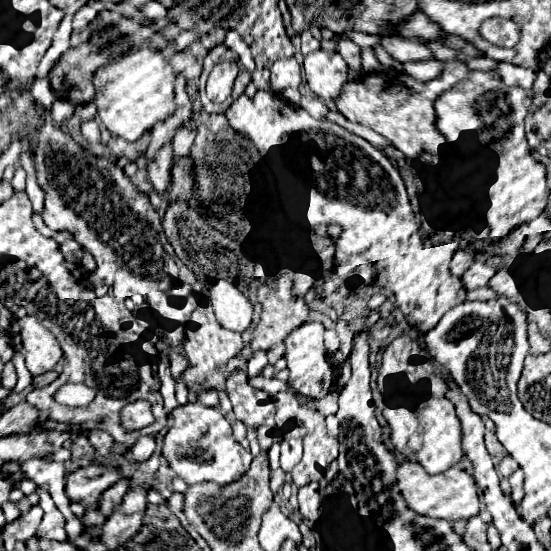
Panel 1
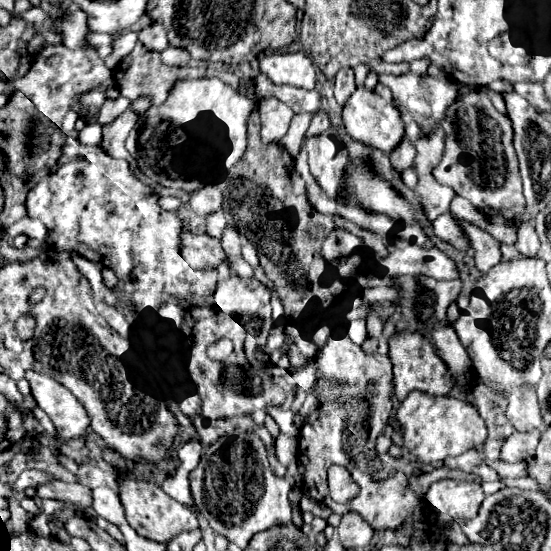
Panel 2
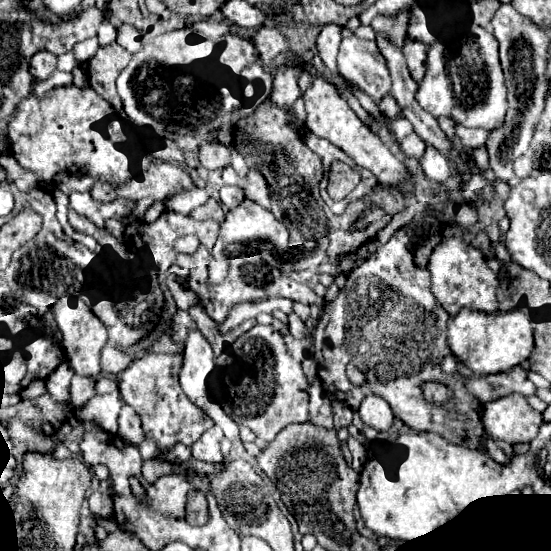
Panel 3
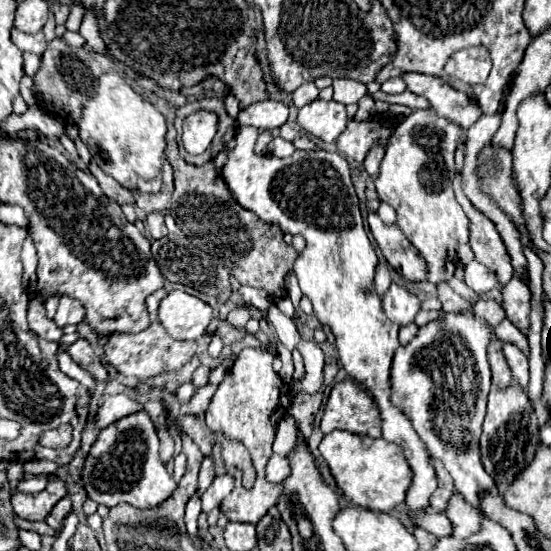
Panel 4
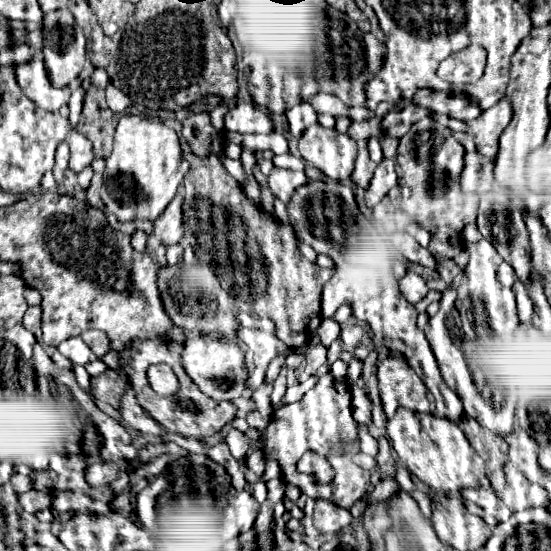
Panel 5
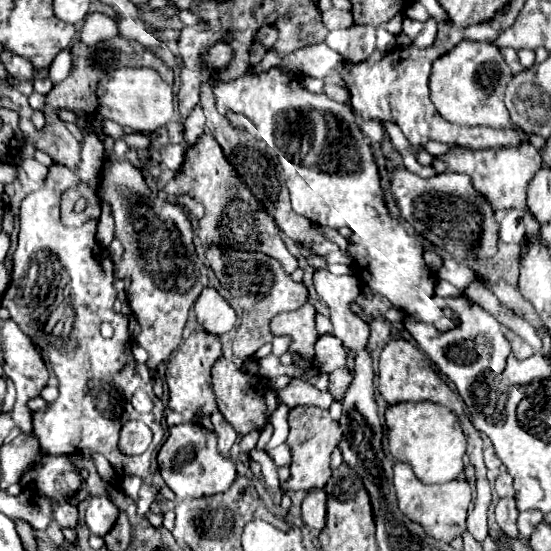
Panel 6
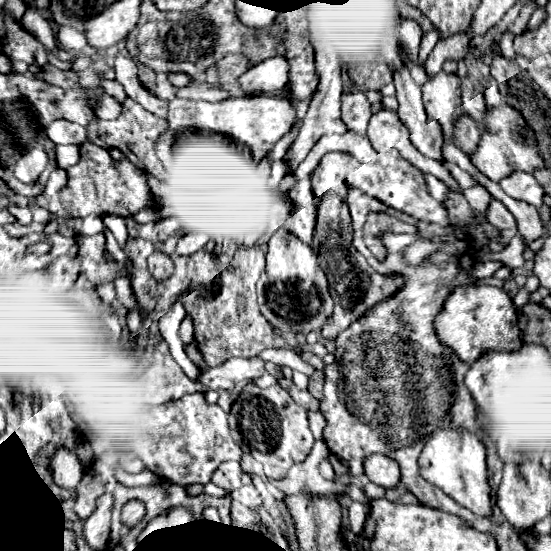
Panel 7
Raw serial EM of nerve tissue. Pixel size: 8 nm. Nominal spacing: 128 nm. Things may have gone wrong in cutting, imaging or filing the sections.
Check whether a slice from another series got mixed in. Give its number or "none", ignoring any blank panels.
none

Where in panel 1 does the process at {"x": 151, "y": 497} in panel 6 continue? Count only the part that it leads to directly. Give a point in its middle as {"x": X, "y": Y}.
{"x": 122, "y": 526}

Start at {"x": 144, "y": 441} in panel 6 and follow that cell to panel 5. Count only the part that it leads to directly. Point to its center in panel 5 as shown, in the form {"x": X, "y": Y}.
{"x": 99, "y": 474}

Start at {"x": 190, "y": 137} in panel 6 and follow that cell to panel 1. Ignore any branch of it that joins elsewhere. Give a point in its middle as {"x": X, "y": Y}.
{"x": 182, "y": 142}

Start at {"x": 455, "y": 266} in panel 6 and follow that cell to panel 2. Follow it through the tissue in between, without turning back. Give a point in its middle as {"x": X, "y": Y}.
{"x": 407, "y": 260}

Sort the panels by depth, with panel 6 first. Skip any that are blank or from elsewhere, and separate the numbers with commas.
6, 1, 4, 5, 2, 3, 7

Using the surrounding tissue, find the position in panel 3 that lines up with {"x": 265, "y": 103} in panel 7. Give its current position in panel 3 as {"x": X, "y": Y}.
{"x": 235, "y": 41}

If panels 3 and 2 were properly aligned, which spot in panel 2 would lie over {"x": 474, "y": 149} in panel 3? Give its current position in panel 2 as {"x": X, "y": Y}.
{"x": 487, "y": 227}

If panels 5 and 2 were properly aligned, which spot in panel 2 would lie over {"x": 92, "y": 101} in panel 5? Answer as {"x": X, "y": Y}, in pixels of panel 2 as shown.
{"x": 140, "y": 49}

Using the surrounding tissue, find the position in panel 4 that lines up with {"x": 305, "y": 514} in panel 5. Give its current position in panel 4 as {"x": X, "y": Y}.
{"x": 216, "y": 524}

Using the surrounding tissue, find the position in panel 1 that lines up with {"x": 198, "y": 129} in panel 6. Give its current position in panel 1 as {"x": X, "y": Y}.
{"x": 183, "y": 119}

